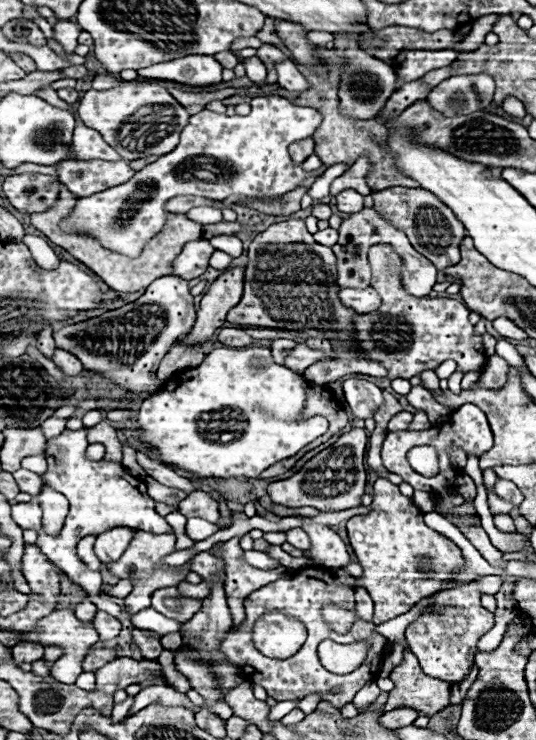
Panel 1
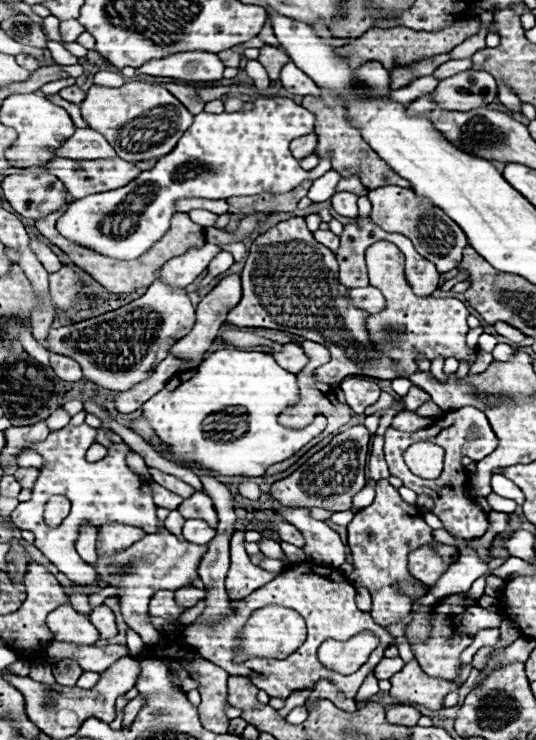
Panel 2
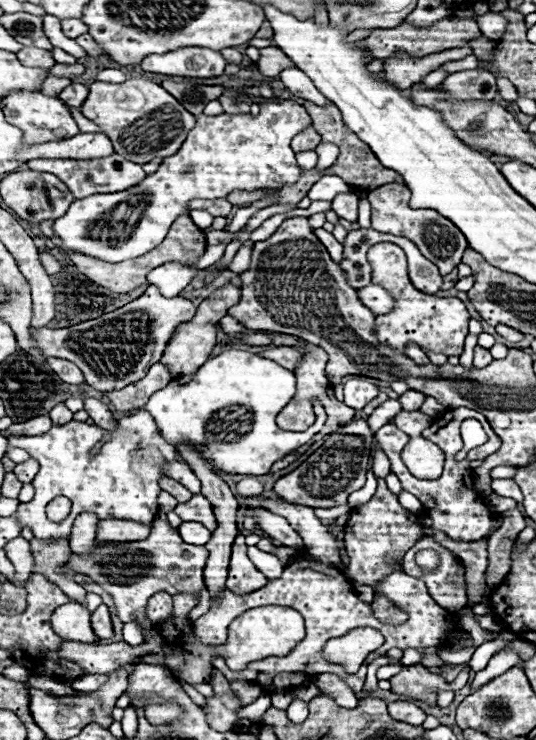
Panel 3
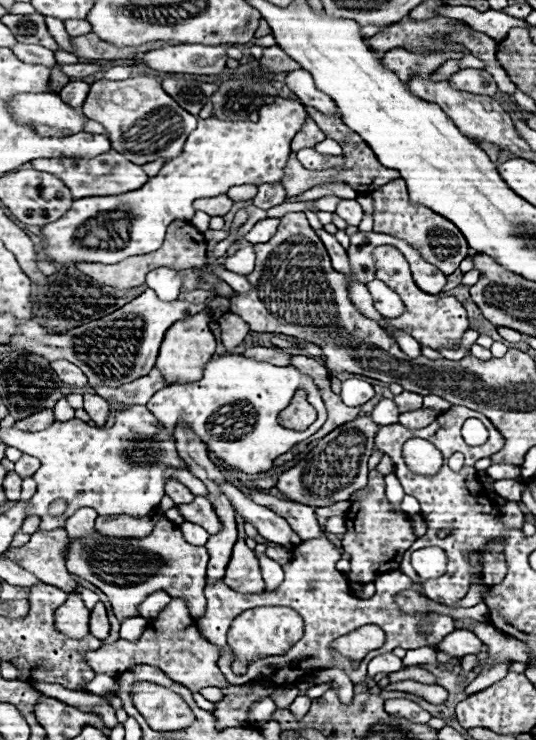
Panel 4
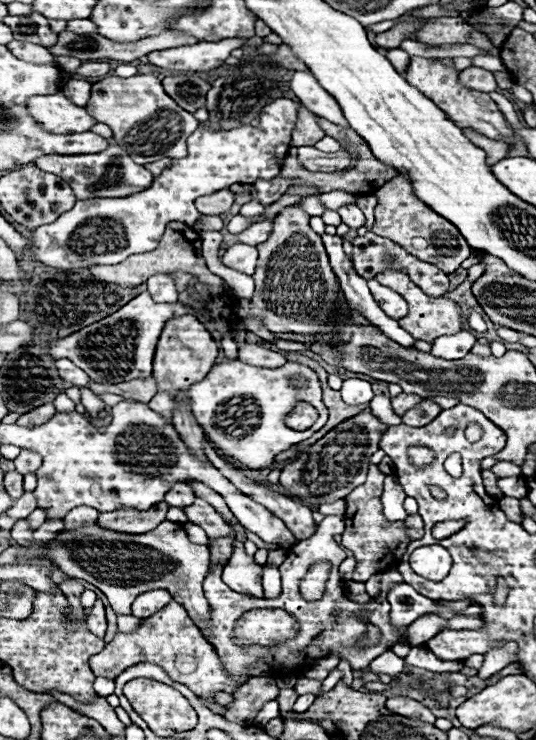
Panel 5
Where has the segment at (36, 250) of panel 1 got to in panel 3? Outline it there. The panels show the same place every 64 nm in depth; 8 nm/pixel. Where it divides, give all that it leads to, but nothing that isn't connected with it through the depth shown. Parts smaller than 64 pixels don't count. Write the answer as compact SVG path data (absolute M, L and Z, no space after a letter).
M39 250L39 257L40 257L41 264L46 270L48 275L55 275L61 271L62 267L60 263L49 252Z

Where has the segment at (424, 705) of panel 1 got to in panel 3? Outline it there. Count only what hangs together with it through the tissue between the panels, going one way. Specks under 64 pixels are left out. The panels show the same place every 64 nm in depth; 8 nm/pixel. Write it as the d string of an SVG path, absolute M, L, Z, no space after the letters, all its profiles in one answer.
M422 664L404 666L396 676L390 678L394 694L402 694L433 707L437 706L436 694L440 690L458 690L464 686L464 682L466 678L458 676L452 684L448 684L442 676L428 672Z

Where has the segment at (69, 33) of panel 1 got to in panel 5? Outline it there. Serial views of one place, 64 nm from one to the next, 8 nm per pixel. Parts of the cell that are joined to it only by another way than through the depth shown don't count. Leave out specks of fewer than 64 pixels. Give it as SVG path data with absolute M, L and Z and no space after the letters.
M82 18L82 20L70 20L68 22L68 30L70 32L78 32L78 34L92 34L96 32L96 24L88 18Z

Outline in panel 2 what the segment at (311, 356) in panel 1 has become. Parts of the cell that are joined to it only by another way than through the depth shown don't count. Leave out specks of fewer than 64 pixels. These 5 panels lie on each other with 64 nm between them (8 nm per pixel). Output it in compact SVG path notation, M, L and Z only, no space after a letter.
M292 342L286 344L282 352L272 354L272 356L276 358L276 362L278 362L282 368L286 368L288 372L294 372L294 374L298 374L298 372L310 362L310 358L308 358L308 354L304 352L304 348L298 346L298 344L292 344Z

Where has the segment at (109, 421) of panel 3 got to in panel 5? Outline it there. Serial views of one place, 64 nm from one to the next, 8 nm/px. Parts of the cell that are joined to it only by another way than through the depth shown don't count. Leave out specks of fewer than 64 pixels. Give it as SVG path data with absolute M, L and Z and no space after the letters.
M82 388L82 404L92 418L98 418L98 414L106 408L104 400L100 400L90 388Z

